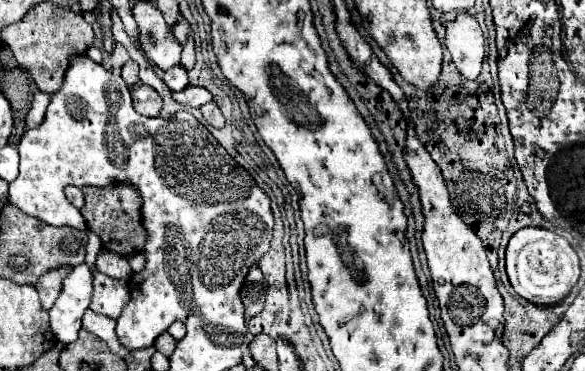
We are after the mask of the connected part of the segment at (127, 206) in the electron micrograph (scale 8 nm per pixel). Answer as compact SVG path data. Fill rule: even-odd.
M113 186L113 188L85 188L85 206L81 208L81 214L87 222L87 228L95 232L103 248L109 252L115 252L119 256L129 256L135 252L141 252L145 244L145 230L141 228L141 196L135 188L129 186Z

